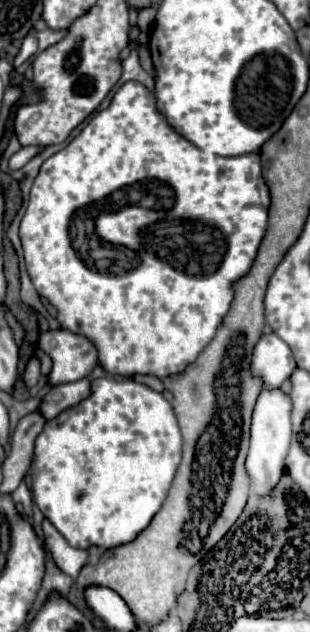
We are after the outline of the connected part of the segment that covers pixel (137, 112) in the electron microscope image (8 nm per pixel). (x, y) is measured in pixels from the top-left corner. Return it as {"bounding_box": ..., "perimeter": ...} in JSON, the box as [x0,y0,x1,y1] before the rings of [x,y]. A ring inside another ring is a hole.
{"bounding_box":[21,82,269,378],"perimeter":[[[125,82],[111,100],[107,110],[95,114],[95,118],[83,128],[83,132],[63,150],[47,158],[33,182],[31,202],[21,220],[21,242],[25,252],[27,272],[41,296],[45,296],[55,308],[57,318],[63,328],[87,336],[99,350],[99,364],[113,376],[133,376],[133,374],[151,374],[157,378],[167,378],[169,374],[179,374],[185,366],[193,364],[197,354],[211,342],[217,326],[227,314],[233,300],[233,282],[243,278],[249,272],[257,256],[257,248],[265,234],[267,226],[267,210],[269,210],[269,188],[261,176],[259,154],[243,154],[243,156],[205,156],[197,146],[193,146],[187,138],[177,134],[173,126],[169,126],[165,114],[159,112],[157,100],[153,92],[149,92],[139,82]],[[81,244],[93,244],[87,250]]]}

